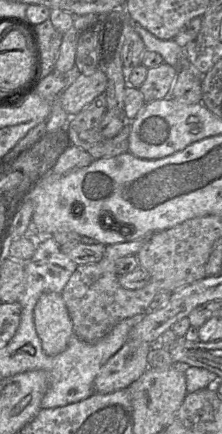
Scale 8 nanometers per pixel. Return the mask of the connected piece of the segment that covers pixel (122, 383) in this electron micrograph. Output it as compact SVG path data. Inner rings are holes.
M127 340L101 367L94 380L94 393L108 394L126 389L149 368L147 356L152 344Z

